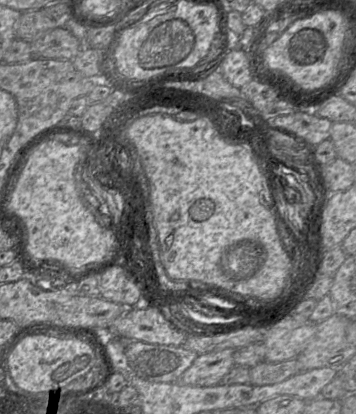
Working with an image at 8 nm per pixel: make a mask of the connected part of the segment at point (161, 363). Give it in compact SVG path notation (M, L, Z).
M125 341L125 355L135 374L149 382L177 382L198 354L183 346Z

